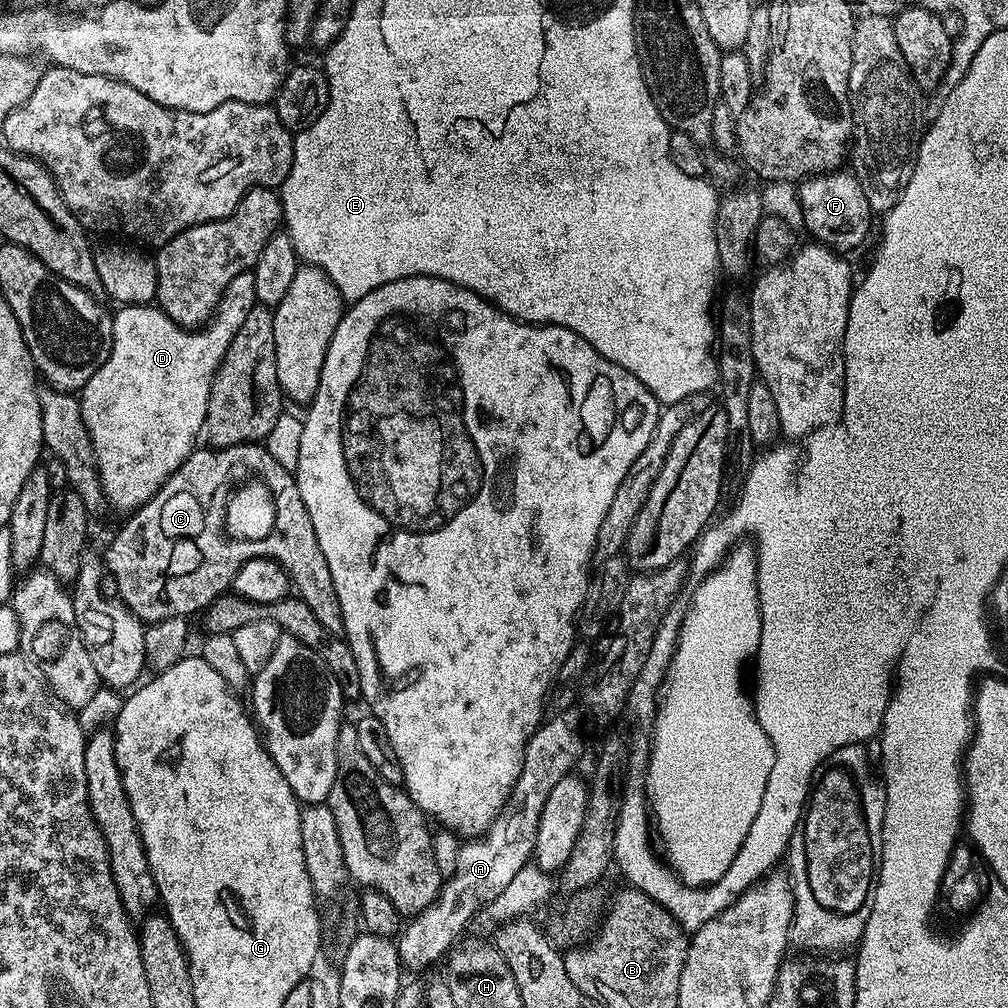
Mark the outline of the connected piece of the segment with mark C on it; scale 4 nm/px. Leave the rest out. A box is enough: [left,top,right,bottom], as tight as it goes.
[102,442,343,633]

